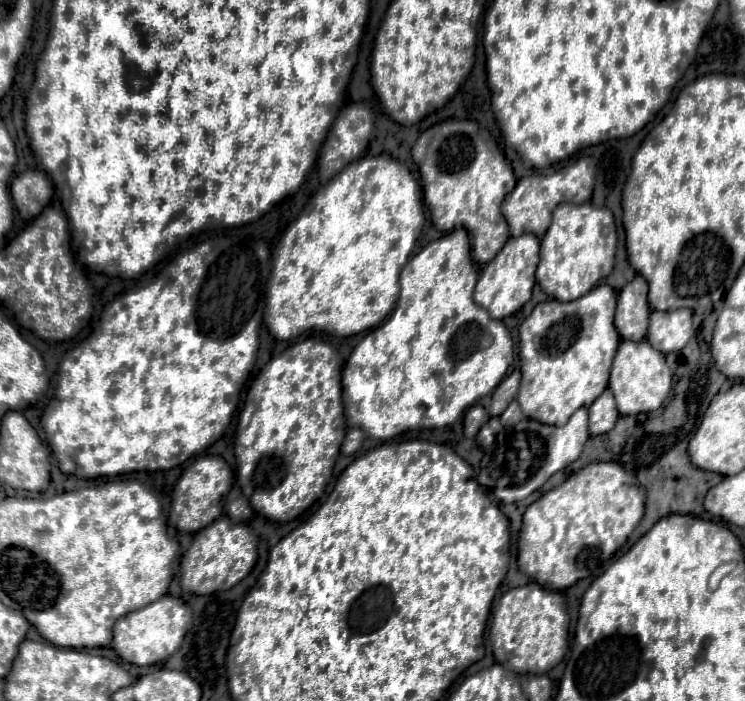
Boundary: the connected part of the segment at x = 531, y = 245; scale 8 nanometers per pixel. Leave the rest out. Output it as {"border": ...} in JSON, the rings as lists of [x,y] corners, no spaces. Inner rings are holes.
{"border":[[[536,235],[510,237],[502,251],[484,267],[478,285],[474,289],[474,301],[482,305],[492,319],[504,319],[516,313],[530,297],[534,289],[534,273],[540,261],[540,239]]]}

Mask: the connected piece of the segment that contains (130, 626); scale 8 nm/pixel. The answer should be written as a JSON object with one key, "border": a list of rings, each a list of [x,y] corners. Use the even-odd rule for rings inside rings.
{"border":[[[164,595],[162,599],[120,617],[114,623],[112,649],[128,663],[134,665],[154,665],[176,653],[184,641],[186,631],[192,623],[192,609],[178,597]]]}

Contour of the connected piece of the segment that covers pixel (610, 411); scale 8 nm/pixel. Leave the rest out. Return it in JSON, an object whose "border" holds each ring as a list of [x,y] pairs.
{"border":[[[606,389],[588,409],[590,413],[590,435],[602,435],[608,433],[616,421],[618,421],[618,411],[616,403],[612,397],[612,391]]]}

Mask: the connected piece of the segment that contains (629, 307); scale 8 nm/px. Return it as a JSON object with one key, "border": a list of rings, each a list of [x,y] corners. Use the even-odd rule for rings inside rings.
{"border":[[[636,275],[630,283],[624,285],[624,289],[618,295],[614,323],[622,339],[642,341],[646,337],[648,317],[648,283],[642,275]]]}

